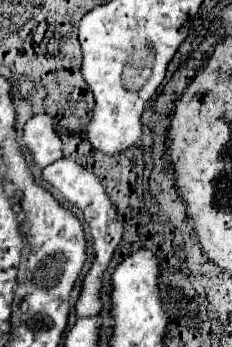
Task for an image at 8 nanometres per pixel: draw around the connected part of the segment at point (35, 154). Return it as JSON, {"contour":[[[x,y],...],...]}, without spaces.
{"contour":[[[44,113],[34,115],[24,125],[22,139],[38,169],[44,169],[46,165],[50,165],[62,157],[62,147],[60,147],[60,139],[52,127],[52,117],[48,117]]]}

